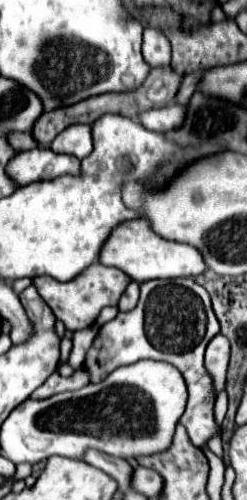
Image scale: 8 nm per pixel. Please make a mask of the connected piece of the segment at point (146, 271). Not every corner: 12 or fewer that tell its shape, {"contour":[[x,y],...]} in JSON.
{"contour":[[120,222],[98,262],[132,280],[198,276],[200,252]]}

